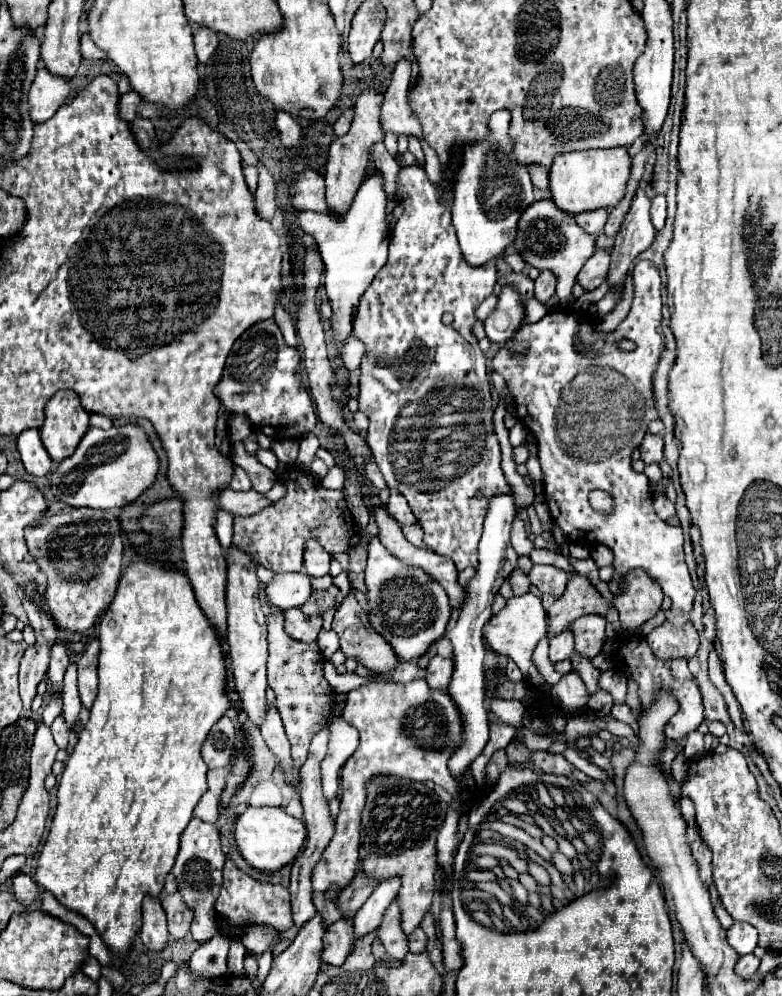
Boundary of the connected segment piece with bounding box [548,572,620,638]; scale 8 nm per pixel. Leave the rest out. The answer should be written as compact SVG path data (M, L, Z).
M570 574L566 592L548 608L550 614L550 636L564 632L582 614L602 614L606 616L606 636L620 636L618 610L594 588L588 576Z

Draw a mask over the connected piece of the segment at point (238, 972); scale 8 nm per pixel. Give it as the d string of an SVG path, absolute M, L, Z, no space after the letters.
M231 940L228 952L228 973L234 976L246 976L244 969L244 956L246 949L241 941Z

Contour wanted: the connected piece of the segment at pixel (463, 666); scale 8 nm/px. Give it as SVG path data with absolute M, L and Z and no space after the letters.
M496 496L490 502L488 516L484 520L484 534L478 542L480 566L476 570L474 580L466 586L466 602L458 614L456 624L448 632L452 648L454 648L454 676L452 676L448 694L458 704L458 710L464 716L462 722L466 722L466 736L462 738L462 746L450 758L450 770L458 778L470 766L470 762L482 752L482 748L486 746L486 740L488 740L488 712L484 706L484 698L486 698L486 694L484 694L484 688L486 688L486 682L484 682L486 644L484 644L482 632L484 632L486 622L492 616L490 606L492 606L494 596L498 594L498 588L510 576L510 572L516 568L518 556L510 546L510 526L512 526L514 514L516 514L516 506L514 506L514 500L510 496Z

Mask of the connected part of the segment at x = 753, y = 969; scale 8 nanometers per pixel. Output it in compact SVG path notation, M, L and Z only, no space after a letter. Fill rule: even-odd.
M746 954L746 956L740 956L738 962L736 962L736 974L738 976L744 976L744 978L752 978L756 972L758 972L758 966L760 966L760 958L754 956L754 954Z

